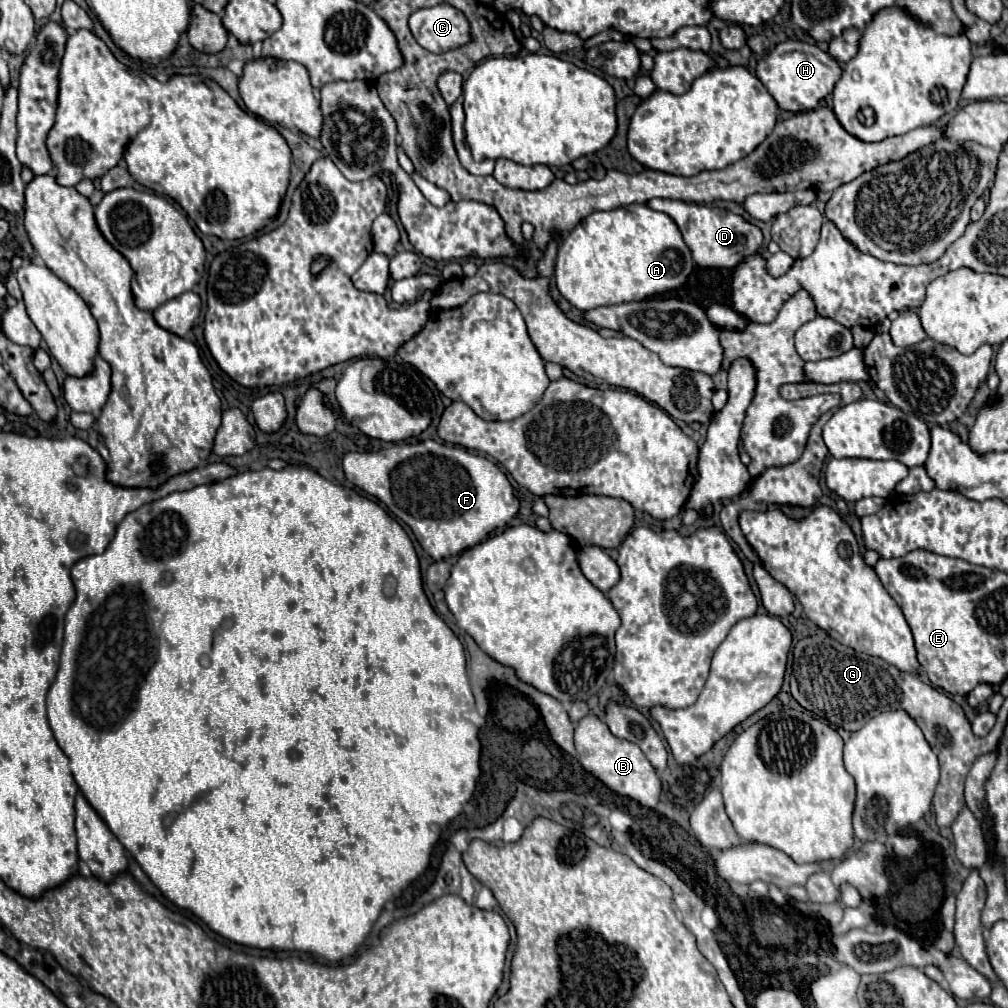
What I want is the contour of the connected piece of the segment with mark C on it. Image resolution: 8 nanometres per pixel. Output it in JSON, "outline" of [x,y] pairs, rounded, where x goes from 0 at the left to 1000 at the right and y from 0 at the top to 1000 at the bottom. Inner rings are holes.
{"outline":[[[445,3],[412,11],[406,17],[406,29],[412,41],[428,53],[443,53],[467,41],[463,17]]]}

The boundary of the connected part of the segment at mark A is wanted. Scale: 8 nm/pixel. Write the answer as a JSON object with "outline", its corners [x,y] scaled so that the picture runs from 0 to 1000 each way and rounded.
{"outline":[[[622,203],[608,209],[586,211],[578,217],[555,245],[551,259],[551,281],[557,293],[574,309],[586,309],[596,303],[612,303],[622,299],[638,299],[642,295],[672,287],[688,269],[686,249],[680,243],[672,223],[660,211],[648,209],[642,203]]]}

